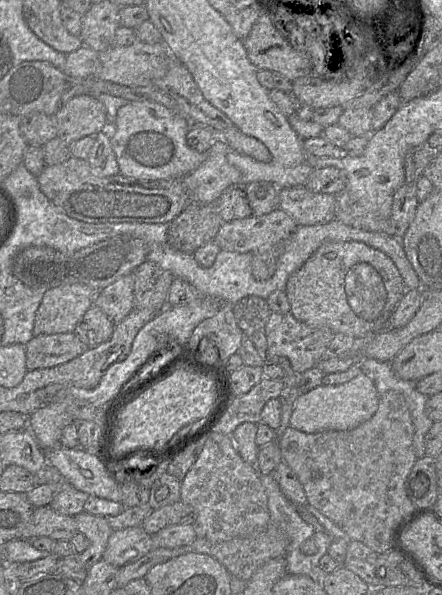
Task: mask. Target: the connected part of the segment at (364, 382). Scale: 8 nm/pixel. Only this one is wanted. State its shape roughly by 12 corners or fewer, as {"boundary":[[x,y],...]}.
{"boundary":[[365,374],[296,398],[289,426],[346,431],[369,420],[379,394]]}

